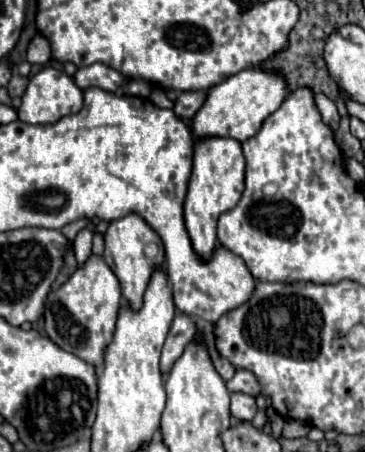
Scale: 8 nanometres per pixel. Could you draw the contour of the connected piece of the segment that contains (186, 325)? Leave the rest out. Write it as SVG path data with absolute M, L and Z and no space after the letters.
M176 315L170 327L170 333L166 337L162 357L160 357L160 371L168 373L172 369L172 363L182 355L184 347L190 343L192 335L196 335L196 323L188 315Z

